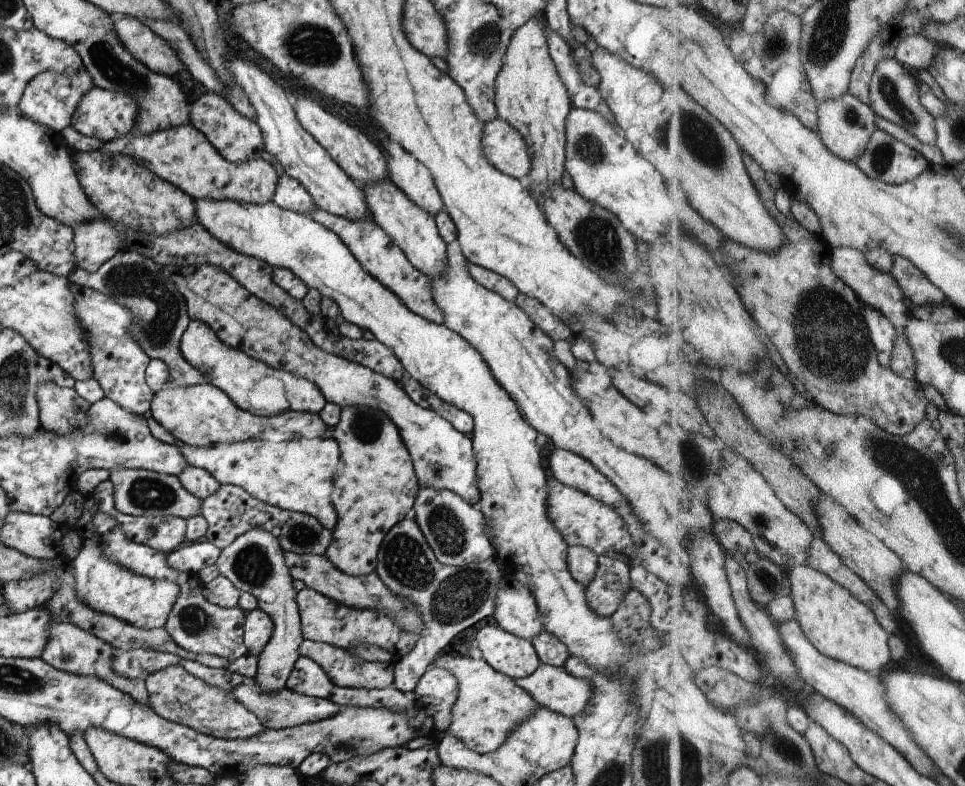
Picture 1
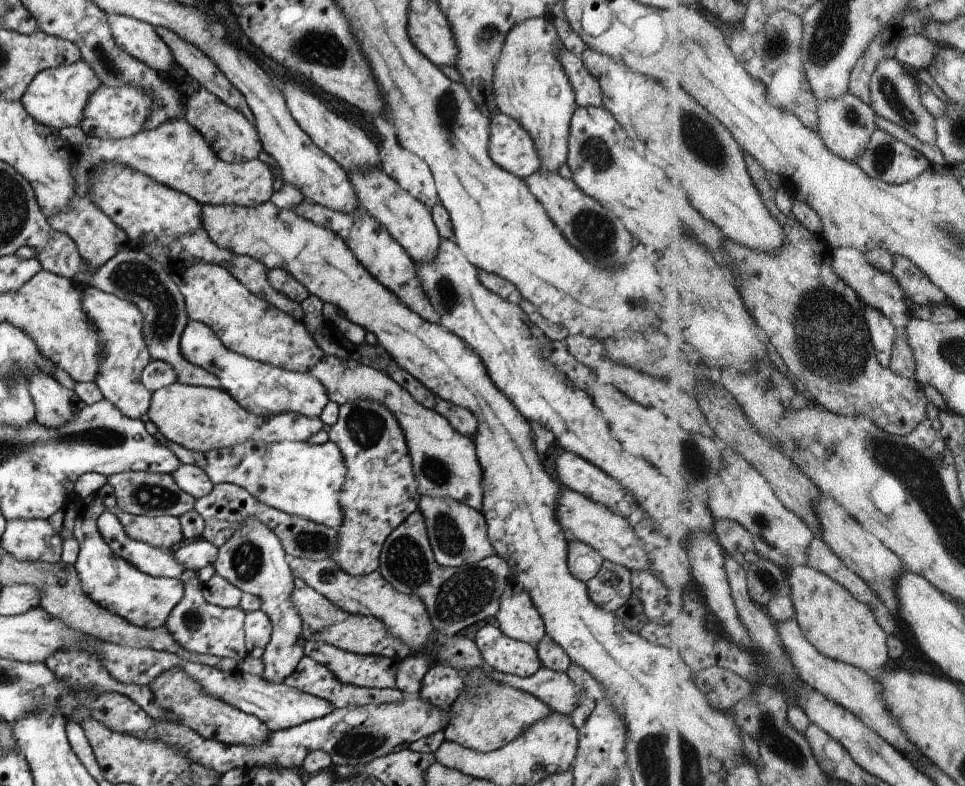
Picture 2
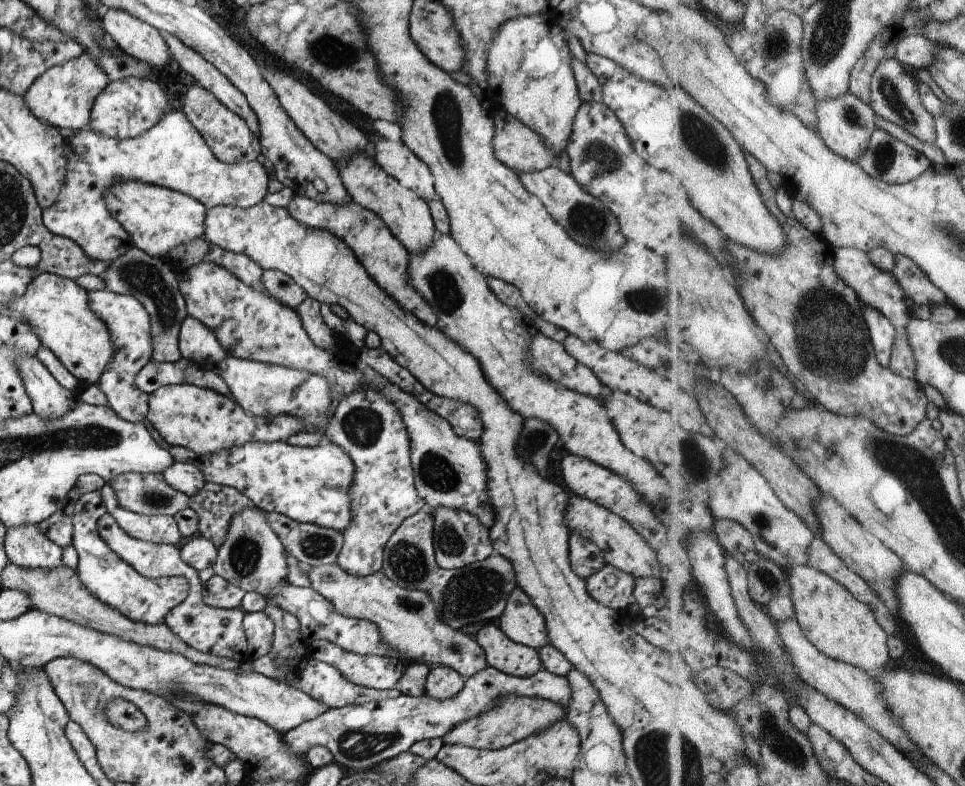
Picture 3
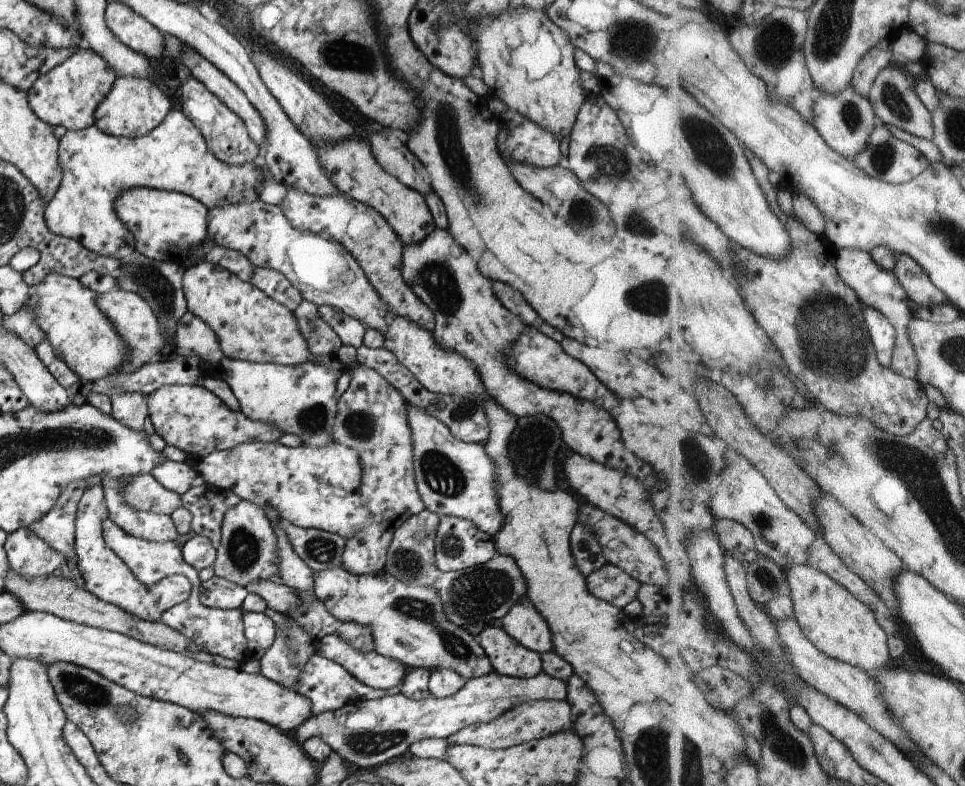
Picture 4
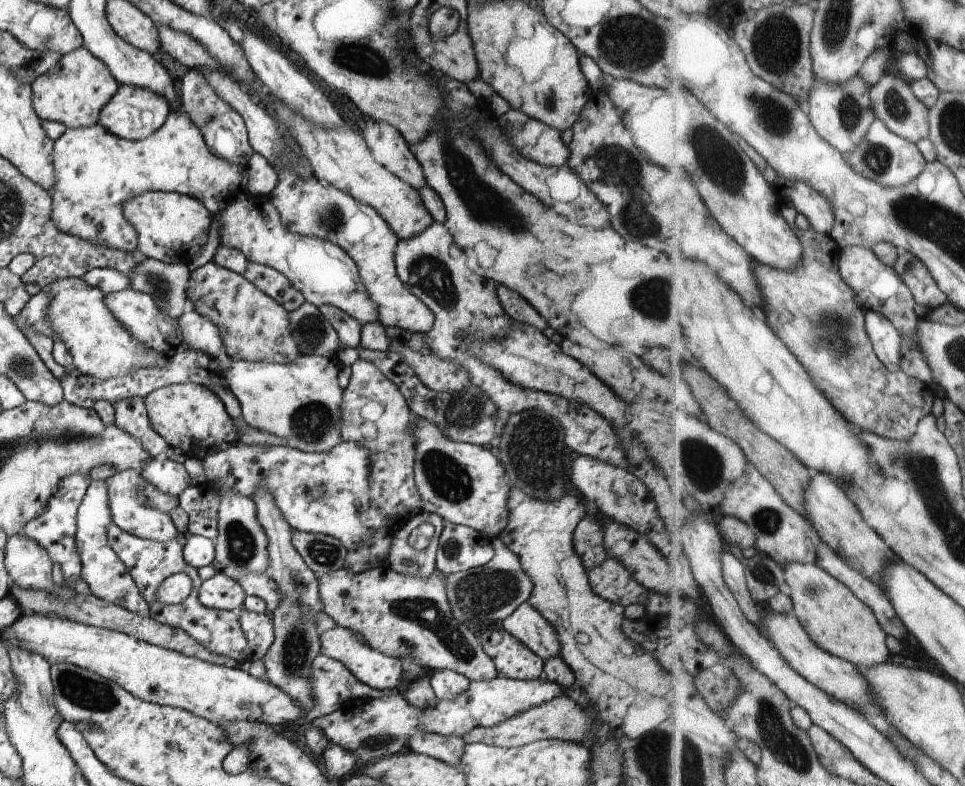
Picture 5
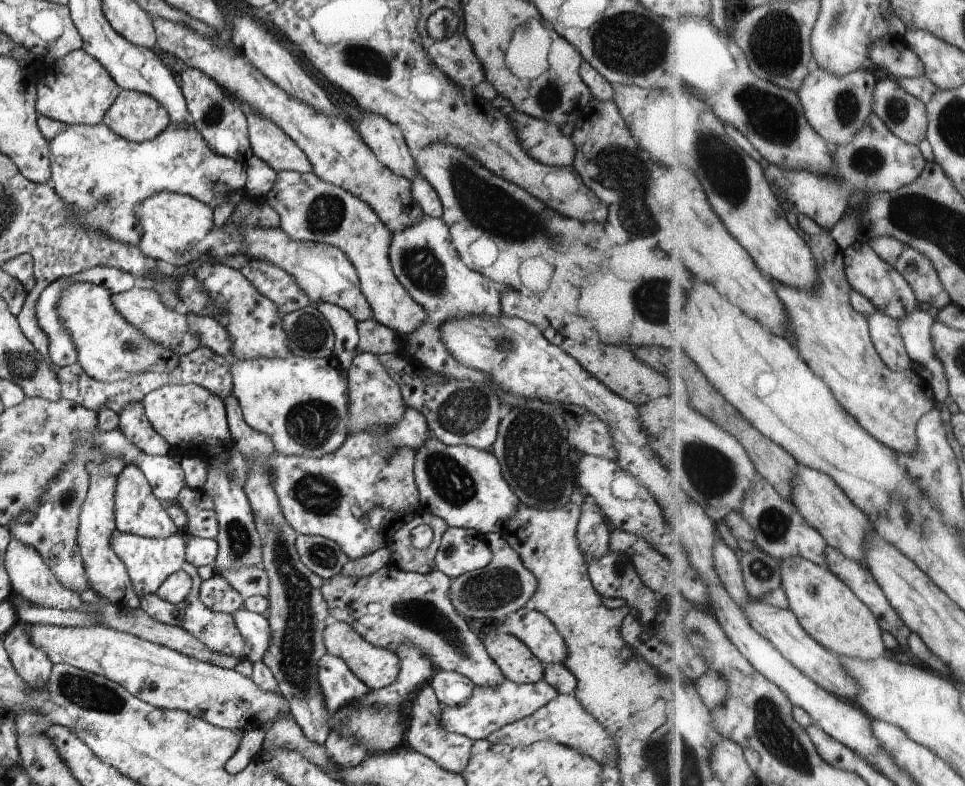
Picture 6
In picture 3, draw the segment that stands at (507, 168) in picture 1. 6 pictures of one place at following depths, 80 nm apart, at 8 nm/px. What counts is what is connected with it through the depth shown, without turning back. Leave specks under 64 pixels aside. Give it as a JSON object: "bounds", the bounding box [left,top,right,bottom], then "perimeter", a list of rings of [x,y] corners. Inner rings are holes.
{"bounds":[492,112,555,173],"perimeter":[[[502,112],[496,119],[492,147],[495,158],[519,173],[537,173],[555,165],[555,156],[527,125]]]}

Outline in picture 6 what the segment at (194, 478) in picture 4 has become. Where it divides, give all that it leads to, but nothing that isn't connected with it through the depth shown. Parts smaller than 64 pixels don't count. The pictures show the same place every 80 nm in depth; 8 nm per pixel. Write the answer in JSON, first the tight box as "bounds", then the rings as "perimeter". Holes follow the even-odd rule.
{"bounds":[135,454,186,501],"perimeter":[[[141,454],[135,466],[143,473],[151,492],[159,501],[173,501],[186,486],[180,463],[173,462],[169,455]]]}

